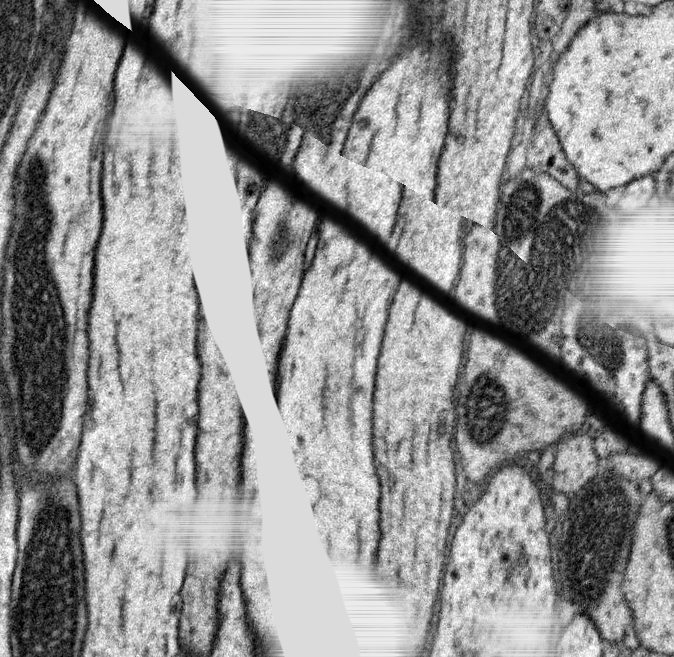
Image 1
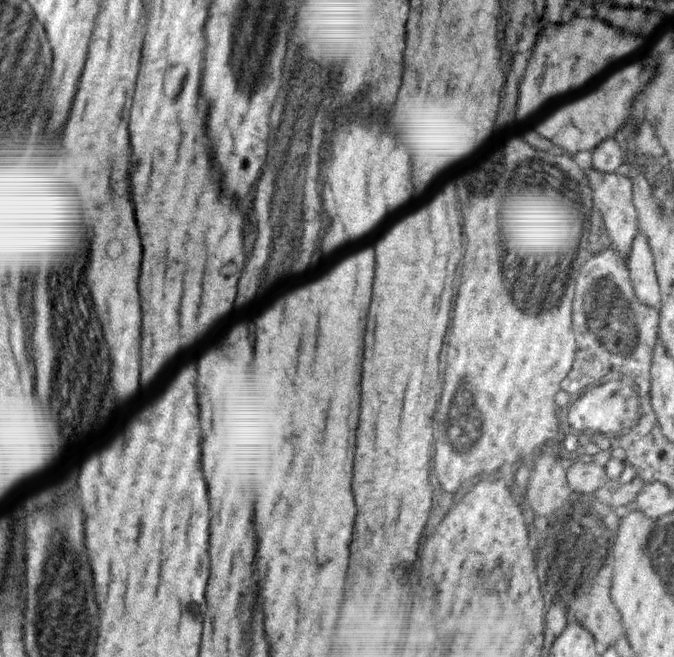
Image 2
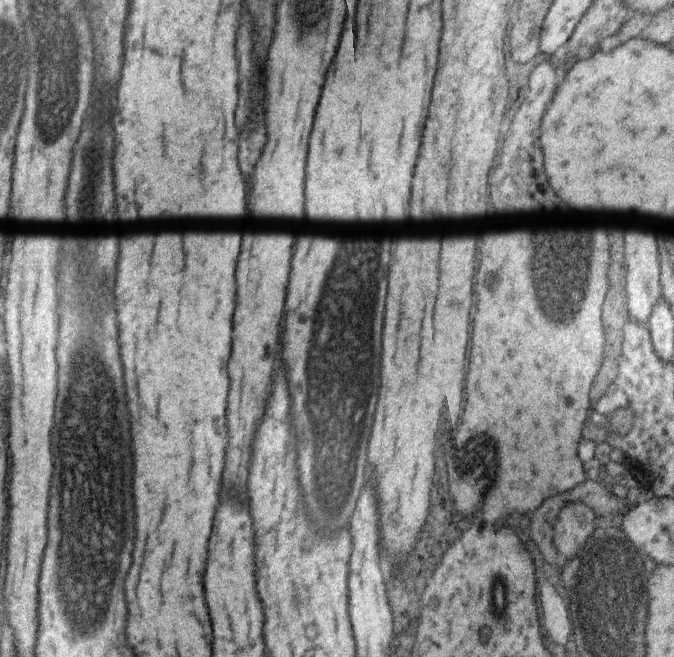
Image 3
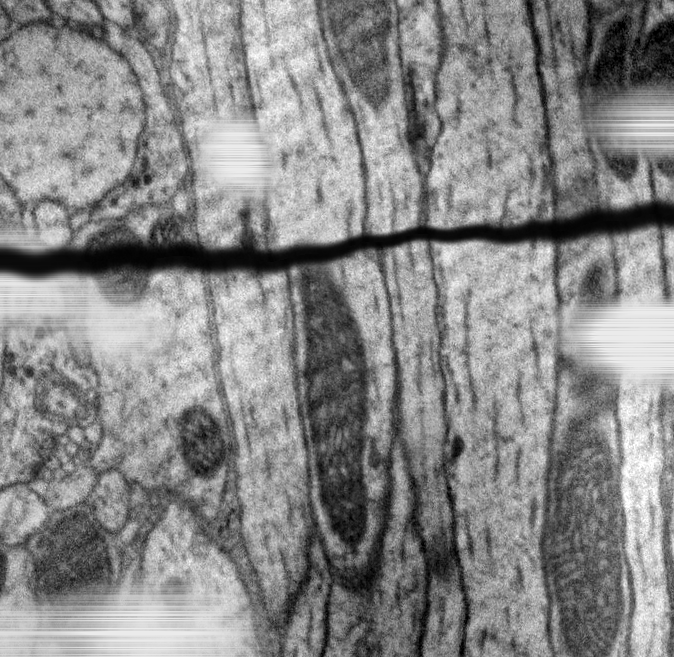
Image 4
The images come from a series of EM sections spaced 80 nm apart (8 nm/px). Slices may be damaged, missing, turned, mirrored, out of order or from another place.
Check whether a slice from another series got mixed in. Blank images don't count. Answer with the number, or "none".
none

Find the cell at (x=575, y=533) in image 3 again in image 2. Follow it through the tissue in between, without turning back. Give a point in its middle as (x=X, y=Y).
(x=549, y=490)

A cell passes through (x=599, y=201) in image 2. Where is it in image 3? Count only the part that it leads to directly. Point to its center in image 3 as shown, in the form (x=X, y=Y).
(x=640, y=271)

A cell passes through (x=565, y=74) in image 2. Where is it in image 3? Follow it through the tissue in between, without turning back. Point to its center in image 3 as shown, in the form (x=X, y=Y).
(x=634, y=131)

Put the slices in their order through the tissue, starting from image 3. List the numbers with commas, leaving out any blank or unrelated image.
3, 4, 1, 2

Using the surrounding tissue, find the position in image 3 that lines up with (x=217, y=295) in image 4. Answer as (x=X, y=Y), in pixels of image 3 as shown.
(x=462, y=313)

